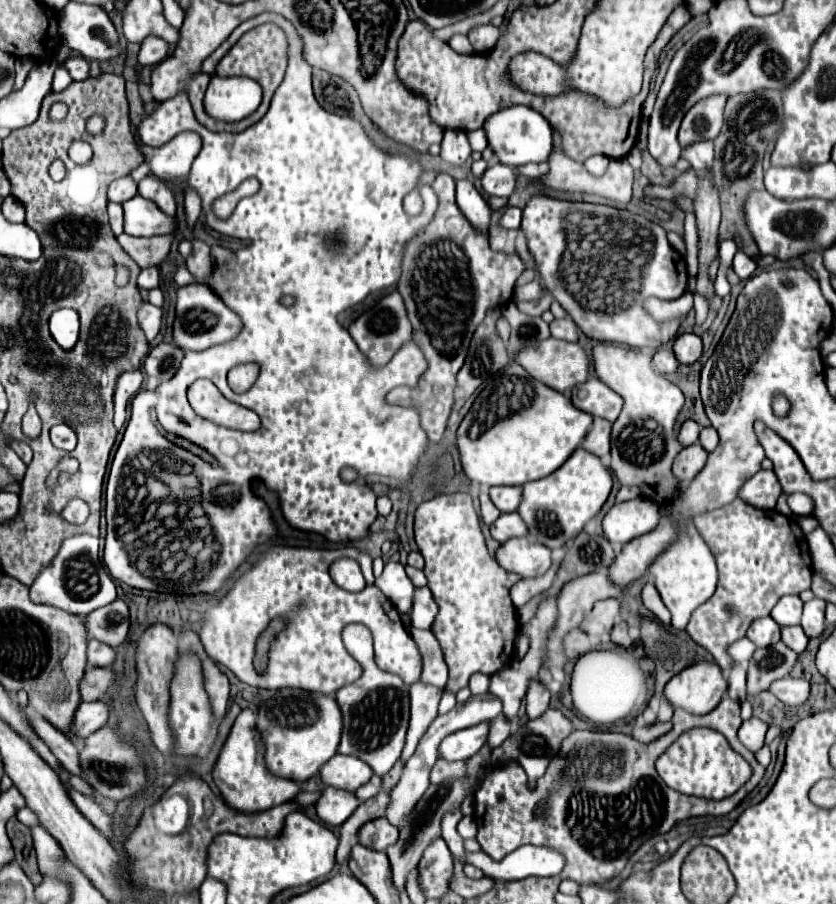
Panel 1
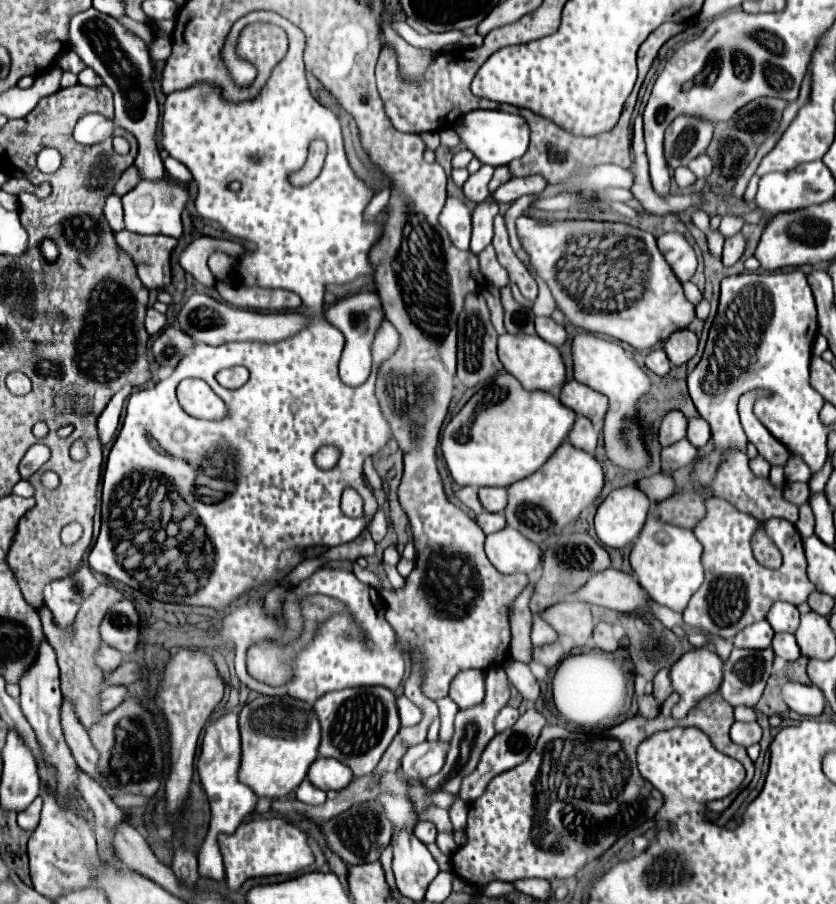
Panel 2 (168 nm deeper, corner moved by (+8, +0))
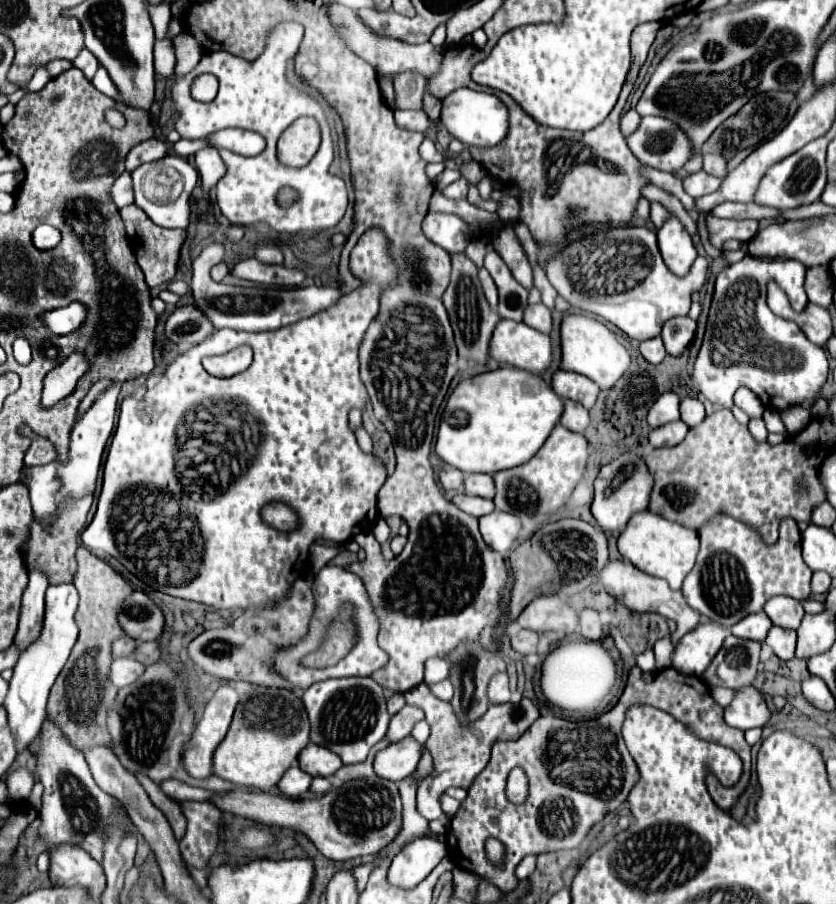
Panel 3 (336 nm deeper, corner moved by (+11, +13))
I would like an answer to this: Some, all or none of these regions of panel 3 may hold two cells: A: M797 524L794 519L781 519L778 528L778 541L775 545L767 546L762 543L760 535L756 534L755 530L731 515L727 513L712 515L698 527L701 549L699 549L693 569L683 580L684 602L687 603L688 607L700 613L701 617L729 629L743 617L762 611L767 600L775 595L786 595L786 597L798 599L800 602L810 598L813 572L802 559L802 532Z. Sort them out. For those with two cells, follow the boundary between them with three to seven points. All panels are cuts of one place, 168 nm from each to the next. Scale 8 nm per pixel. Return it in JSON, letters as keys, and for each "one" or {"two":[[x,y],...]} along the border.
{"A":"one"}

